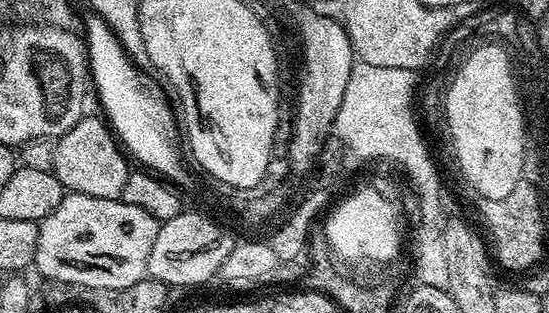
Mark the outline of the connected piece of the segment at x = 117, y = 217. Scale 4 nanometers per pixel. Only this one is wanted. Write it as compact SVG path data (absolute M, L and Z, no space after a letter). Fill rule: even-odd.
M67 193L61 199L61 203L57 203L57 211L50 213L39 226L39 238L37 239L33 269L36 269L39 273L44 273L49 279L48 282L78 287L79 289L124 289L125 287L133 287L133 283L137 283L147 276L149 251L153 251L153 239L157 239L159 226L160 222L156 221L153 215L149 215L149 212L141 207L131 206L122 199L114 201L113 199L97 199L93 195Z

